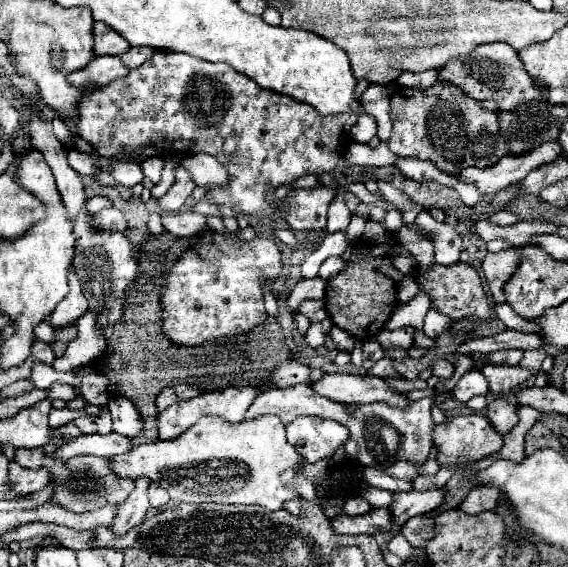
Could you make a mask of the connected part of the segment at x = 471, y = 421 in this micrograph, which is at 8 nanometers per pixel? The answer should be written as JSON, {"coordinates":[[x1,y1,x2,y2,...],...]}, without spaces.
{"coordinates":[[469,414,451,418,449,424,439,424,433,432,433,444,439,448,439,462,455,466,463,462,477,462,489,454,497,454,503,444,503,434,497,434,497,430,493,430,493,424,487,416]]}

